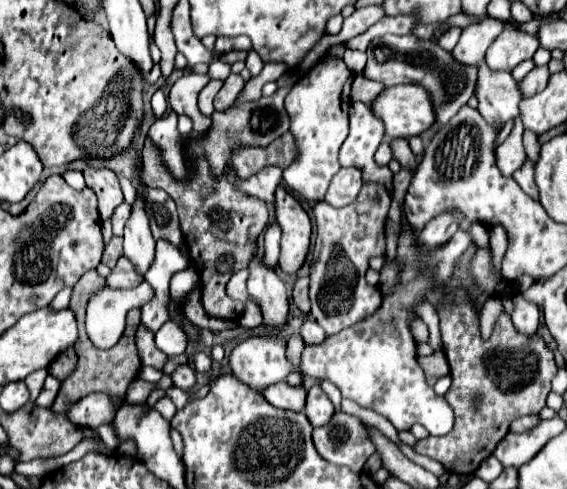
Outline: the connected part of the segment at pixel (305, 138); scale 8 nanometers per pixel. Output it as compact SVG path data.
M343 60L319 62L285 98L285 110L291 118L291 134L297 140L299 156L283 170L283 182L309 202L323 200L331 178L339 172L337 152L347 138L349 120L347 112L351 106L351 84L353 74L347 70Z

